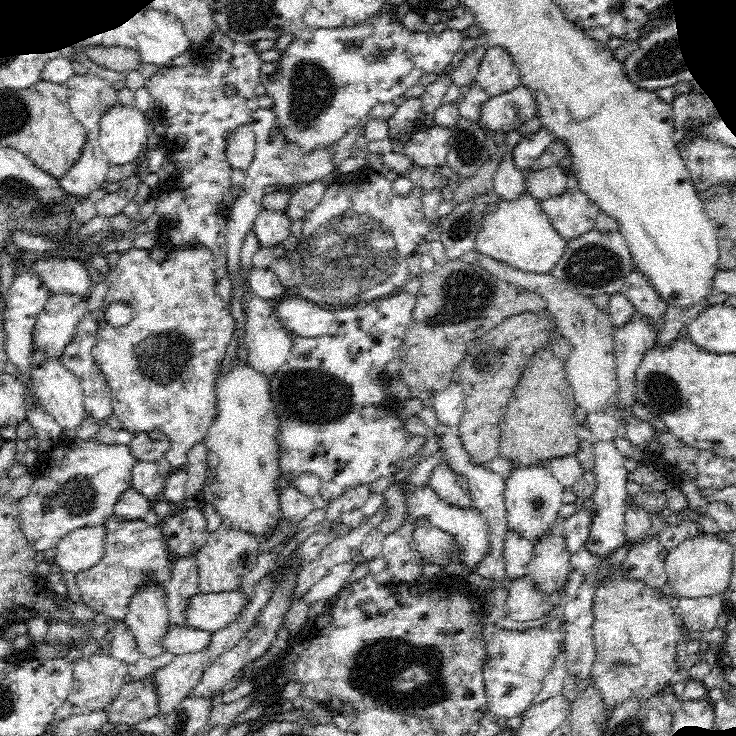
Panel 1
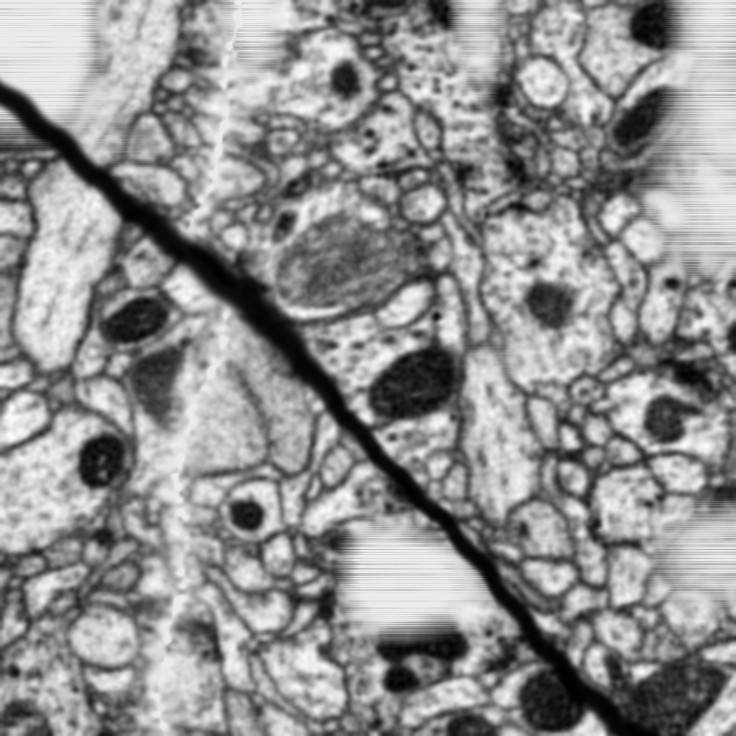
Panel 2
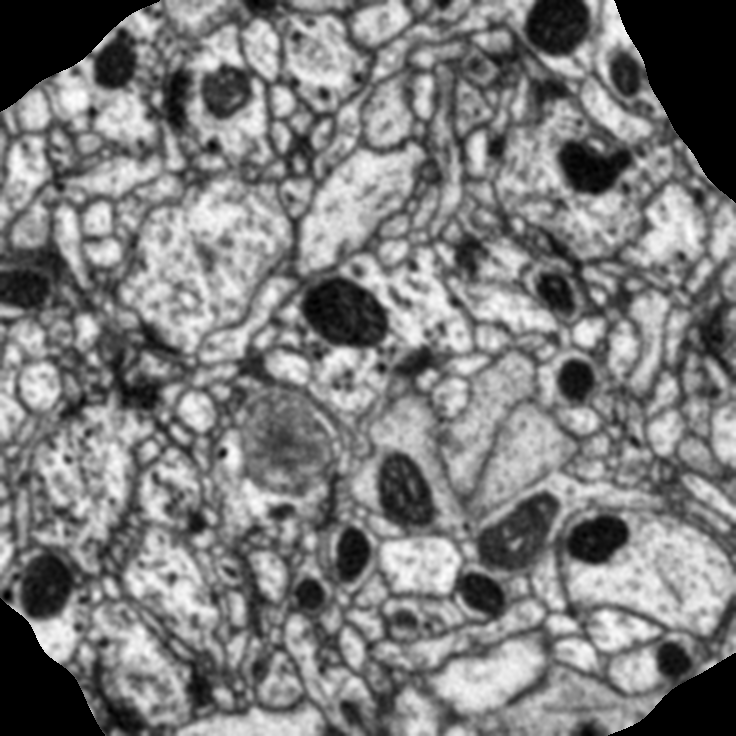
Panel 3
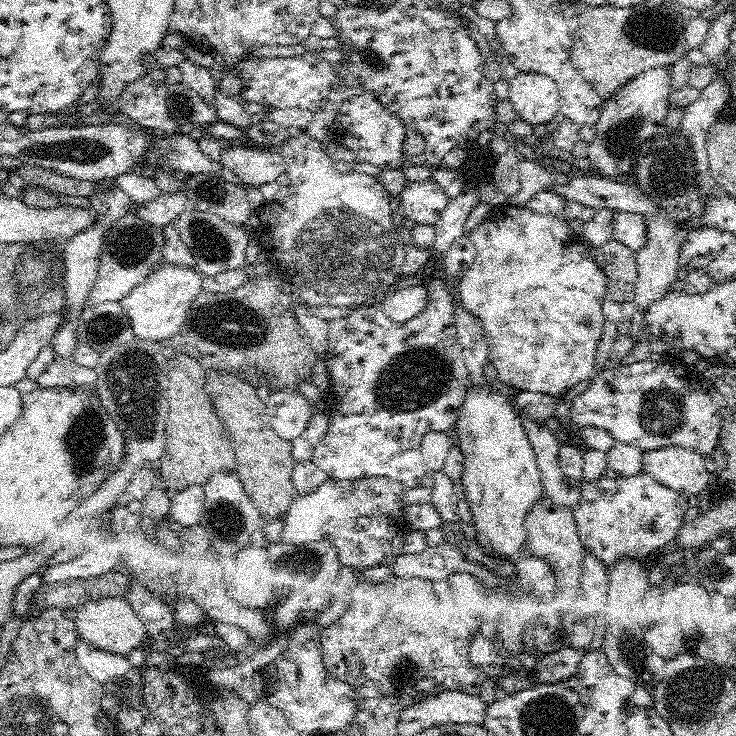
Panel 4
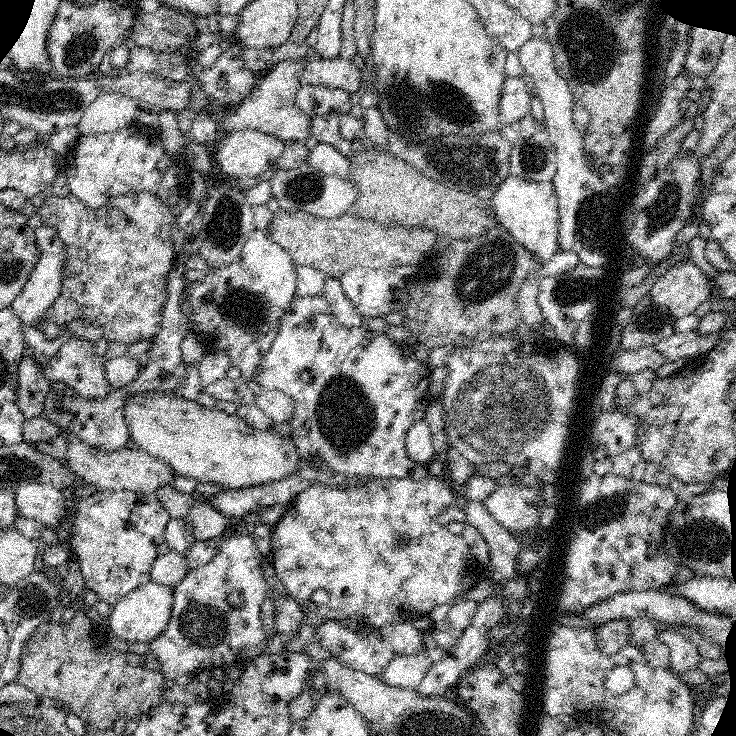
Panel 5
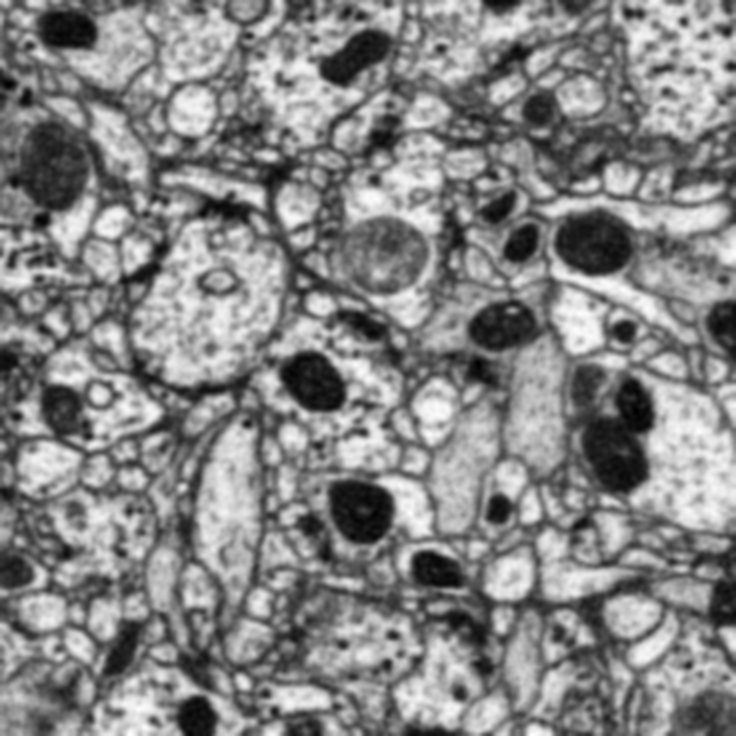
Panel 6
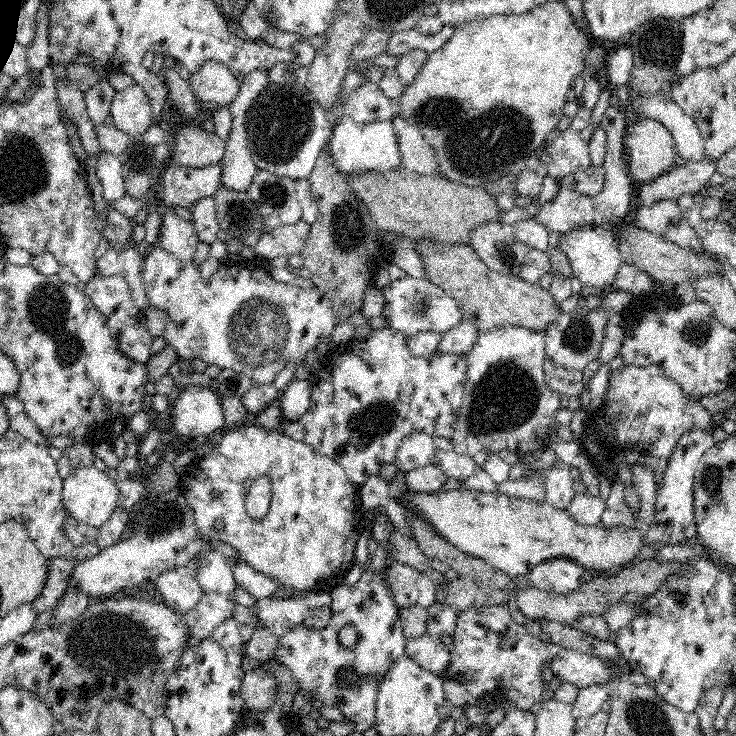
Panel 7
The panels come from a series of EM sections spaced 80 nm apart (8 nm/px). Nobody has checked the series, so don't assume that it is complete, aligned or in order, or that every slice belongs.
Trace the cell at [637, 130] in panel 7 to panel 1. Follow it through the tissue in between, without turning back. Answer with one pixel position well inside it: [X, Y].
[700, 567]

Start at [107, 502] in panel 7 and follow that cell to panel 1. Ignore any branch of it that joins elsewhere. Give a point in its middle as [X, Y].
[121, 139]

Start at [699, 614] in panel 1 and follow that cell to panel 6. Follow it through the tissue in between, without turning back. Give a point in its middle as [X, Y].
[645, 653]

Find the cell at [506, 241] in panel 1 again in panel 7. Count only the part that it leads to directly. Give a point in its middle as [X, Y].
[354, 148]

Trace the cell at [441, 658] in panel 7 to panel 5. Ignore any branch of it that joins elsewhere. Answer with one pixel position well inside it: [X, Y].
[167, 570]

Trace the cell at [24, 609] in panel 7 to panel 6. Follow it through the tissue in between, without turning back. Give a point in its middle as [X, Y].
[29, 42]

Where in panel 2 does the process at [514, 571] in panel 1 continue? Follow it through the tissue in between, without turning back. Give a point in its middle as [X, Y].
[279, 556]

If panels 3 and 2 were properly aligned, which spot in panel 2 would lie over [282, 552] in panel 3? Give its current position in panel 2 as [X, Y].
[247, 203]

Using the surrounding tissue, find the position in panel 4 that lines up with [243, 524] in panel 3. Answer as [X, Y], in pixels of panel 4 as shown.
[303, 174]

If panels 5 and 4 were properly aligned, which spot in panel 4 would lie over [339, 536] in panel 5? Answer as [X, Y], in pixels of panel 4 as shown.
[524, 333]

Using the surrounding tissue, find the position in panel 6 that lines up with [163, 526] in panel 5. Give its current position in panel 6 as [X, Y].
[133, 490]

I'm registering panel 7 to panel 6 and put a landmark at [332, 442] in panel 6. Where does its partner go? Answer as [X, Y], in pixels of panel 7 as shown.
[434, 415]

